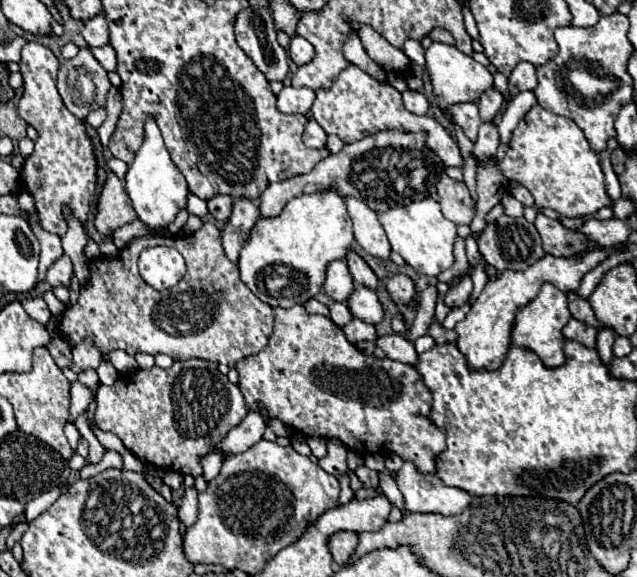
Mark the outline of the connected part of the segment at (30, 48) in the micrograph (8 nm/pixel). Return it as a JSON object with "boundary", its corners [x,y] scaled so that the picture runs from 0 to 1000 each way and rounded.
{"boundary":[[[42,75],[33,85],[33,127],[39,137],[36,168],[30,172],[30,199],[33,206],[55,220],[61,241],[55,244],[55,262],[46,276],[39,276],[33,314],[36,324],[55,341],[64,393],[77,404],[89,404],[93,411],[102,407],[105,390],[96,373],[96,359],[108,355],[115,373],[133,386],[140,369],[140,352],[149,334],[149,272],[143,258],[143,244],[133,231],[133,213],[121,206],[105,185],[96,179],[96,168],[86,151],[93,106],[74,81],[61,75]]]}

